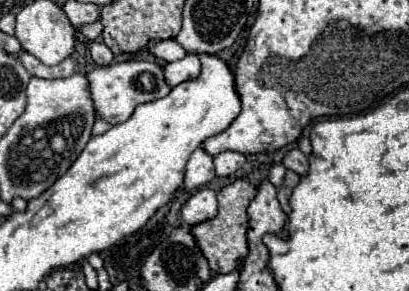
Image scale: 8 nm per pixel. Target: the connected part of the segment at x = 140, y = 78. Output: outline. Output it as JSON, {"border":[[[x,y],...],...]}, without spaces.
{"border":[[[130,59],[92,69],[90,73],[86,73],[86,79],[96,115],[112,125],[126,121],[132,115],[132,109],[136,109],[136,105],[166,97],[170,93],[170,87],[164,81],[162,67],[156,65],[154,61],[144,61],[144,59]]]}

